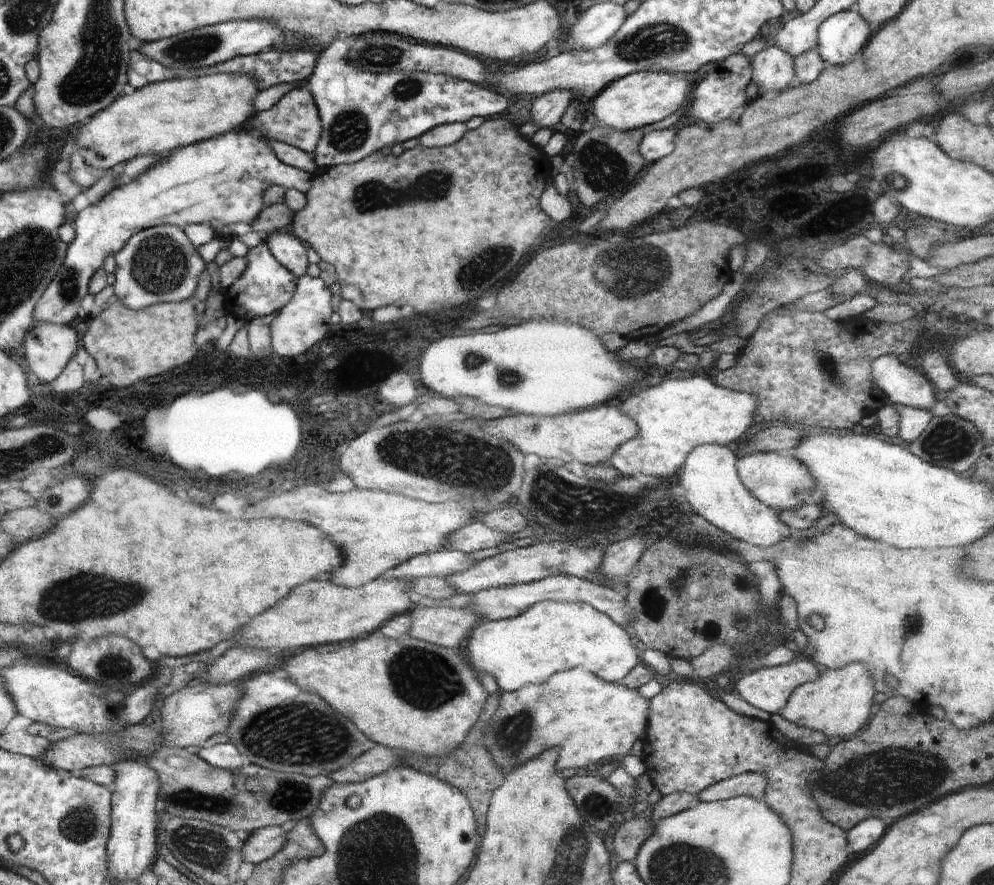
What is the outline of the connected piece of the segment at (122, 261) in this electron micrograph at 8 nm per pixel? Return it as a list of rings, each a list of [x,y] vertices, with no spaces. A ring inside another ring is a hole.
[[[158,225],[138,231],[121,251],[114,255],[116,268],[114,292],[126,306],[140,310],[161,302],[180,302],[192,298],[204,260],[198,256],[193,241],[180,227]]]

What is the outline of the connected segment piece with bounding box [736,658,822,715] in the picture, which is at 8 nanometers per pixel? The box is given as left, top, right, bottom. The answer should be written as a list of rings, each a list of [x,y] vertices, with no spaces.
[[[795,658],[788,664],[762,667],[756,670],[756,672],[752,672],[752,674],[742,676],[736,682],[736,688],[741,698],[746,700],[750,706],[766,710],[766,712],[770,712],[772,715],[784,708],[795,688],[798,688],[802,683],[814,682],[820,676],[821,670],[820,666],[812,660]]]

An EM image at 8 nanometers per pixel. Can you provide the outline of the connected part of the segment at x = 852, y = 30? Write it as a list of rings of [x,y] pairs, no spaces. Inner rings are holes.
[[[856,9],[837,12],[817,30],[819,55],[829,66],[846,64],[855,58],[873,34],[871,26]]]

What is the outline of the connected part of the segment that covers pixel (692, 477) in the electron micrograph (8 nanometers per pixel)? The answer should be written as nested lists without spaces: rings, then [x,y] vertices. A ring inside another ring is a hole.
[[[705,444],[704,446],[694,448],[694,450],[688,454],[688,458],[686,458],[682,470],[680,470],[676,477],[676,481],[680,482],[682,488],[686,490],[686,500],[688,504],[696,510],[698,515],[703,516],[710,524],[716,526],[716,528],[753,545],[770,546],[786,538],[788,535],[794,535],[794,530],[786,526],[779,519],[778,512],[775,512],[773,508],[766,506],[763,502],[760,502],[760,500],[752,496],[752,494],[745,489],[745,486],[738,477],[735,465],[736,460],[734,452],[732,452],[728,446]]]

